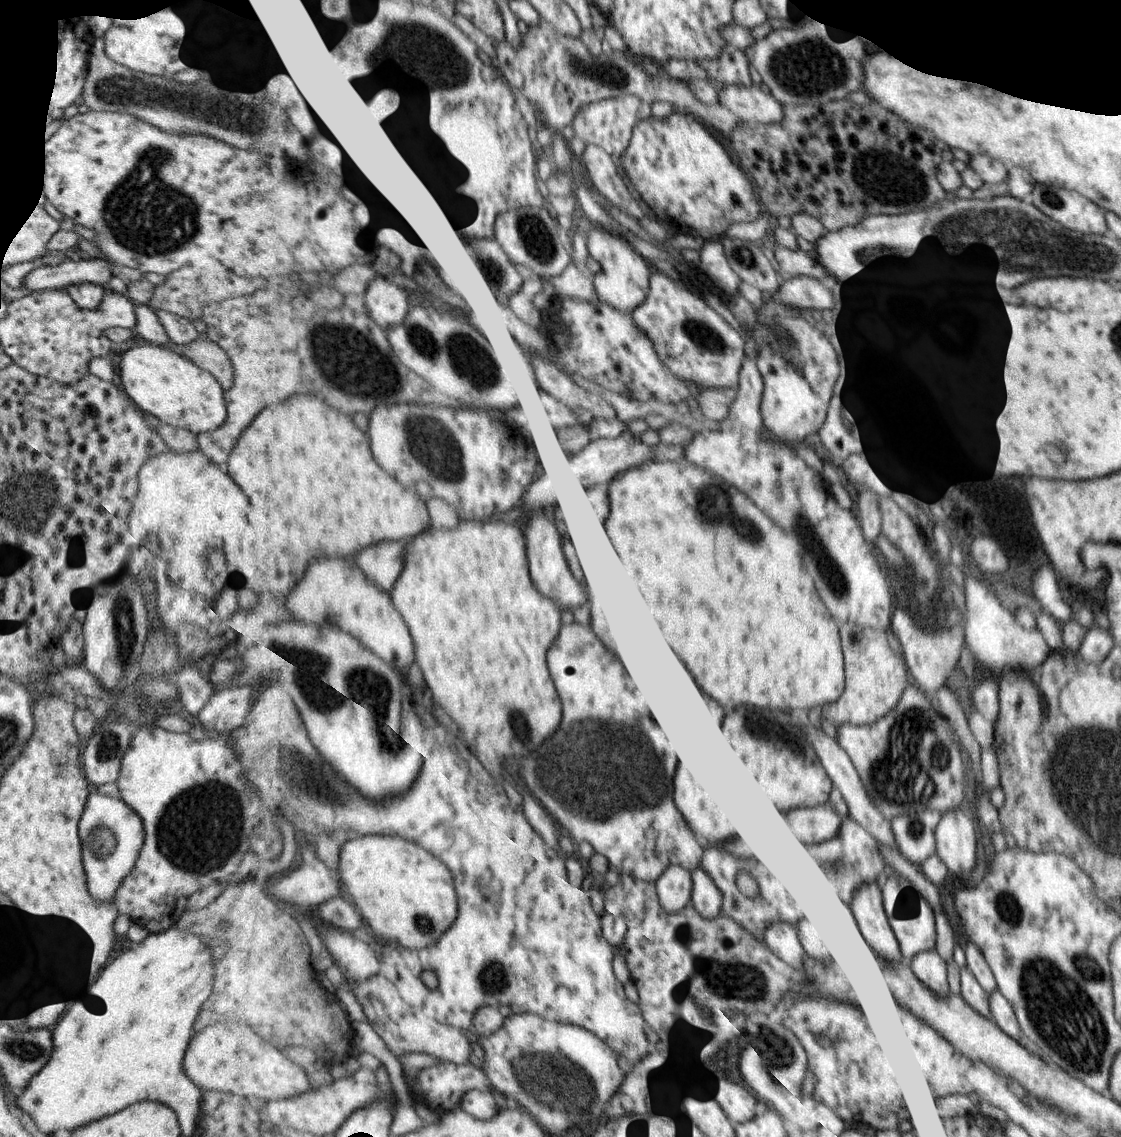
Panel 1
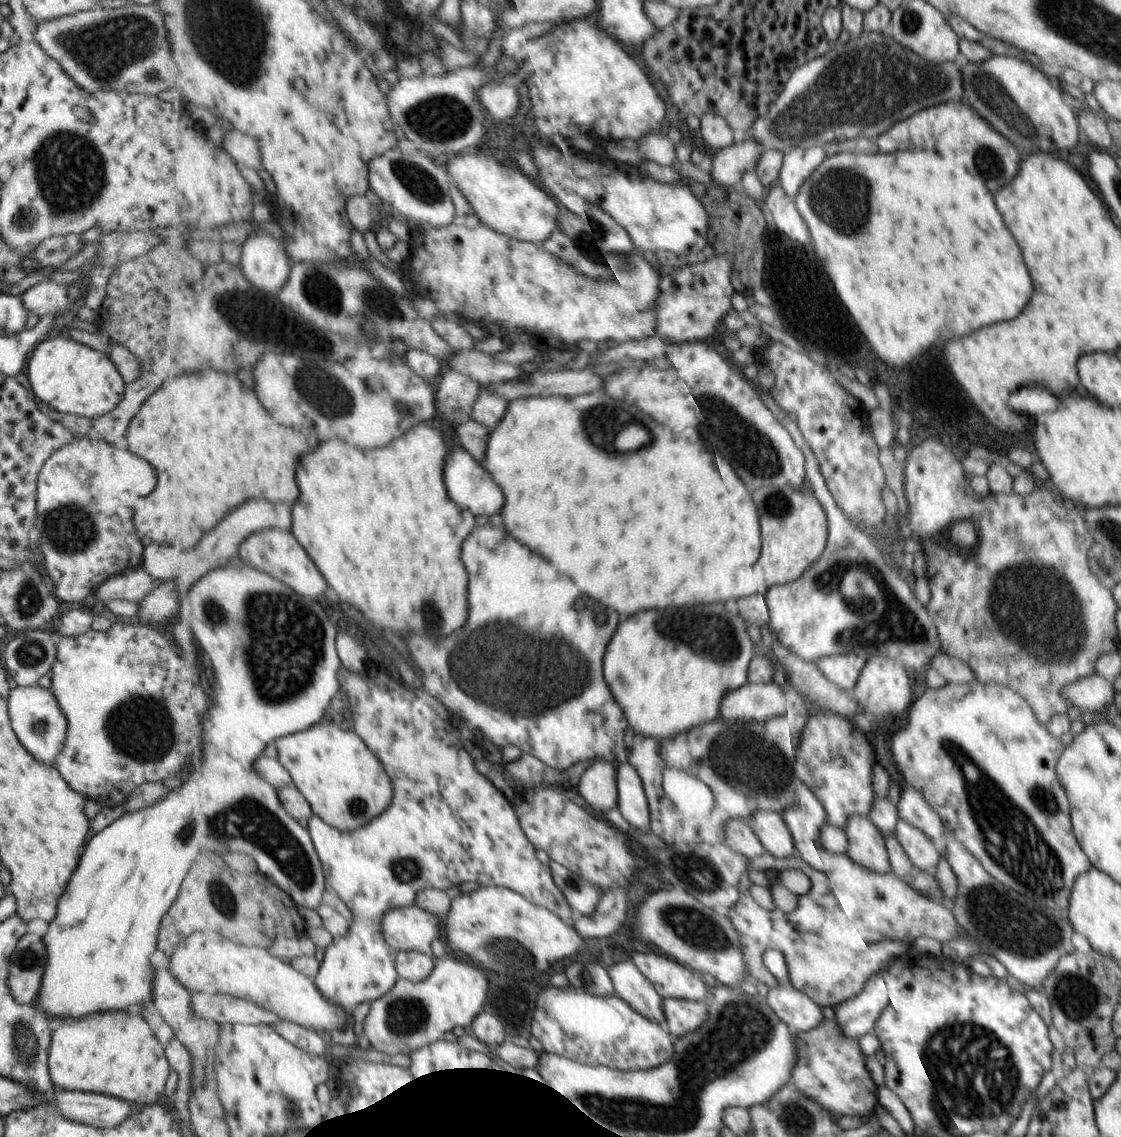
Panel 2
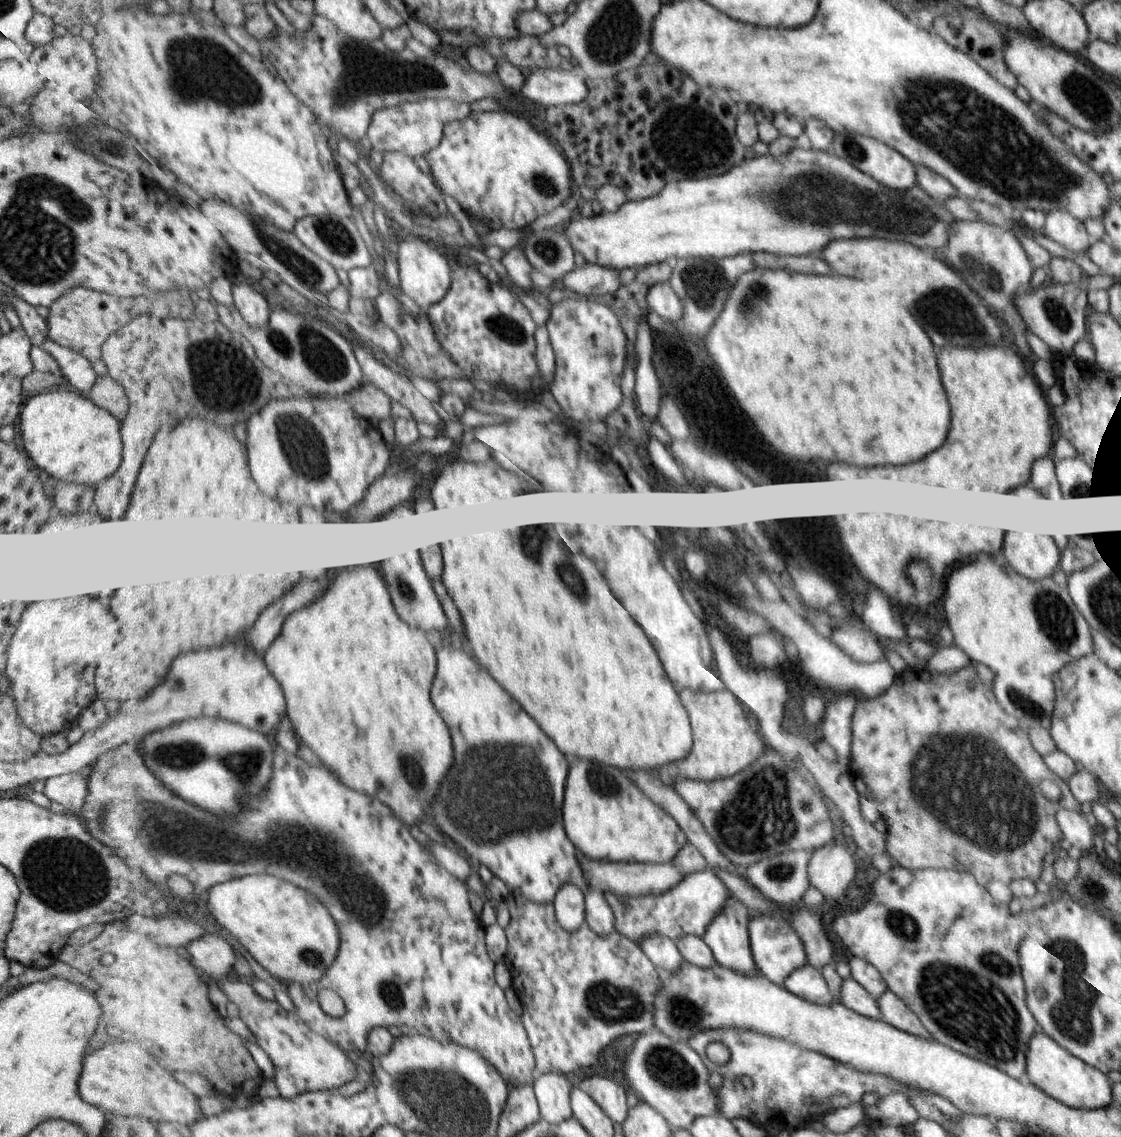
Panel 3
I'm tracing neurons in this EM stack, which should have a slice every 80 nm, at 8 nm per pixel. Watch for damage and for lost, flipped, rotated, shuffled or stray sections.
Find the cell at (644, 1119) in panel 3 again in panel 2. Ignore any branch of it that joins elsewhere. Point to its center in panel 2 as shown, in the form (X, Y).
(682, 1016)

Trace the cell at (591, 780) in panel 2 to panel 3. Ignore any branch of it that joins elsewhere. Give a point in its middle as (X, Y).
(570, 908)

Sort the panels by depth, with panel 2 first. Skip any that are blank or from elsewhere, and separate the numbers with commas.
2, 1, 3

